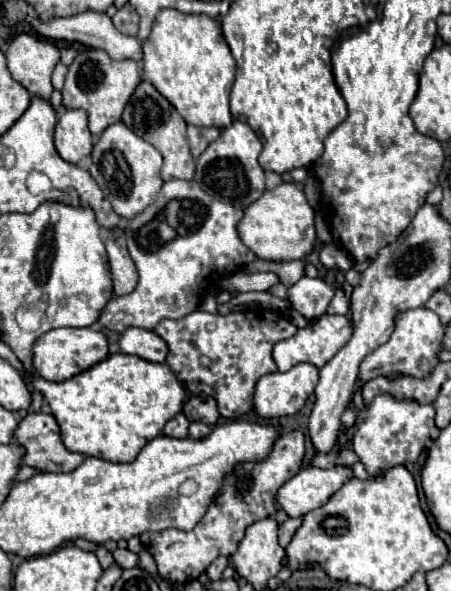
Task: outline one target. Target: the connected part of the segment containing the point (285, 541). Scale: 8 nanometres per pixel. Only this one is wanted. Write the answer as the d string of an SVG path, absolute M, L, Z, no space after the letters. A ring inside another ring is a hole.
M289 517L283 525L279 525L279 545L281 547L287 547L289 545L289 541L293 539L293 535L295 535L295 531L301 527L301 523L303 523L303 517Z

